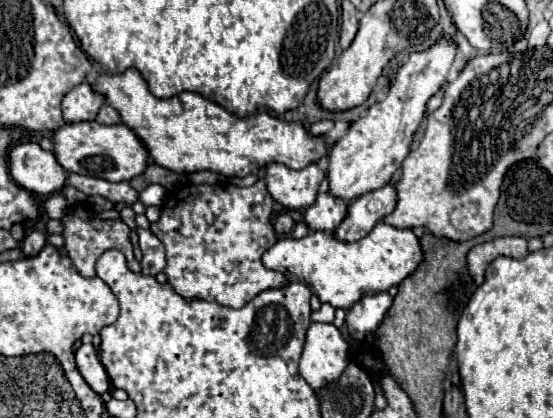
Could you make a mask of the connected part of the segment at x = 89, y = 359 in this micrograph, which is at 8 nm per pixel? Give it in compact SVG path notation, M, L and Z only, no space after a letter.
M82 344L76 350L76 366L82 374L82 378L88 382L88 386L96 392L96 394L104 394L110 388L110 380L108 374L98 358L98 352L92 344Z

